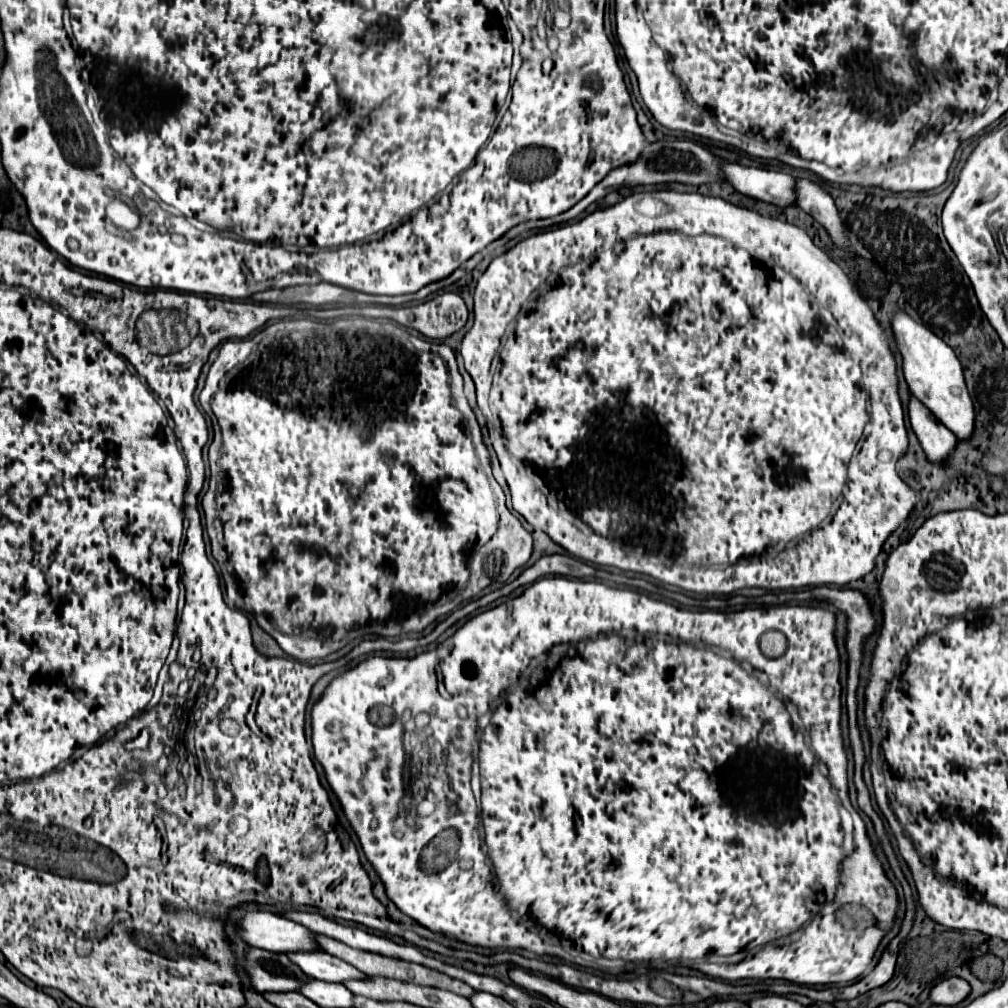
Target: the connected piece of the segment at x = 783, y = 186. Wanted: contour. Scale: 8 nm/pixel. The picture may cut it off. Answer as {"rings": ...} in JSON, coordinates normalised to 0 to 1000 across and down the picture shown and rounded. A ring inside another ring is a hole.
{"rings":[[[717,160],[715,166],[733,191],[771,205],[791,203],[791,186],[787,186],[789,178],[785,174],[753,166],[737,166],[723,160]]]}

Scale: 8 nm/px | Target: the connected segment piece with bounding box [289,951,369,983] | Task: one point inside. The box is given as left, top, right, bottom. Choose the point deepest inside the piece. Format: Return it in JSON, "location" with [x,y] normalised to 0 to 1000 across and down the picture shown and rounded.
{"location":[322,959]}

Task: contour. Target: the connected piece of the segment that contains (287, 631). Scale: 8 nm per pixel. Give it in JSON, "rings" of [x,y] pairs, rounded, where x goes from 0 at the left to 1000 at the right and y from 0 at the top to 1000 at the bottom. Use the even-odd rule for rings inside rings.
{"rings":[[[330,301],[316,305],[313,303],[297,305],[296,307],[307,307],[309,313],[268,318],[261,324],[263,326],[258,326],[247,336],[223,338],[218,343],[216,353],[207,366],[203,383],[197,392],[198,402],[209,416],[211,424],[211,438],[206,447],[208,480],[207,487],[201,493],[201,505],[205,515],[205,529],[211,543],[211,553],[217,551],[213,553],[213,557],[219,563],[225,592],[233,598],[235,604],[249,608],[253,616],[259,620],[259,624],[263,624],[285,650],[297,656],[322,654],[326,648],[332,648],[350,636],[358,636],[362,630],[386,632],[388,626],[390,630],[398,626],[420,626],[434,612],[443,610],[439,608],[441,602],[434,600],[434,596],[441,588],[447,586],[457,588],[457,584],[461,584],[461,588],[457,588],[453,596],[463,598],[487,578],[499,580],[511,564],[519,563],[525,557],[529,547],[527,531],[519,525],[515,515],[507,511],[502,502],[501,490],[488,470],[486,451],[479,438],[472,413],[460,391],[459,375],[454,366],[450,347],[440,340],[430,340],[428,344],[430,350],[414,348],[406,338],[406,330],[398,328],[394,323],[400,323],[388,316],[372,316],[358,313],[342,313],[332,316],[313,314],[313,307],[362,305],[362,303],[372,301],[356,301],[356,303]]]}

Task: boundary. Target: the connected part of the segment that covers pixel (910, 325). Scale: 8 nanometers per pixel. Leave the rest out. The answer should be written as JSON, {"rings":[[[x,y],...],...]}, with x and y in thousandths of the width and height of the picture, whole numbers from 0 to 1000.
{"rings":[[[890,309],[884,322],[890,346],[896,352],[896,372],[904,386],[904,392],[912,396],[932,420],[936,420],[941,428],[945,428],[949,438],[961,438],[965,434],[967,404],[955,376],[955,364],[945,346],[922,326],[910,322],[900,311]]]}

